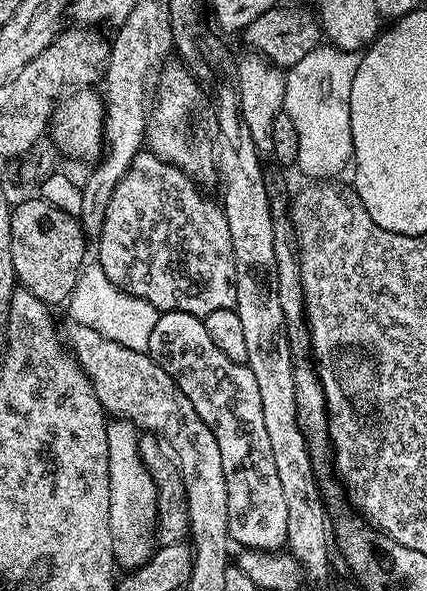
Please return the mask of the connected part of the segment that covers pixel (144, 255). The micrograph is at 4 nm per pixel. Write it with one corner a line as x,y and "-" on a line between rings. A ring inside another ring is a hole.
149,149
139,151
128,173
124,173
124,177
116,185
112,193
112,201
108,201
108,213
104,217
102,232
96,239
98,243
96,262
104,269
104,273
108,273
108,281
112,281
112,285
116,285
121,291
127,291
130,295
148,301
153,307
158,308
159,312
179,311
204,317
216,309
234,308
236,305
236,261
232,253
232,233
228,233
228,221
221,206
215,200
213,203
202,191
205,190
200,189
199,184
195,183
190,176
185,175
176,165
160,161
160,157
153,155

